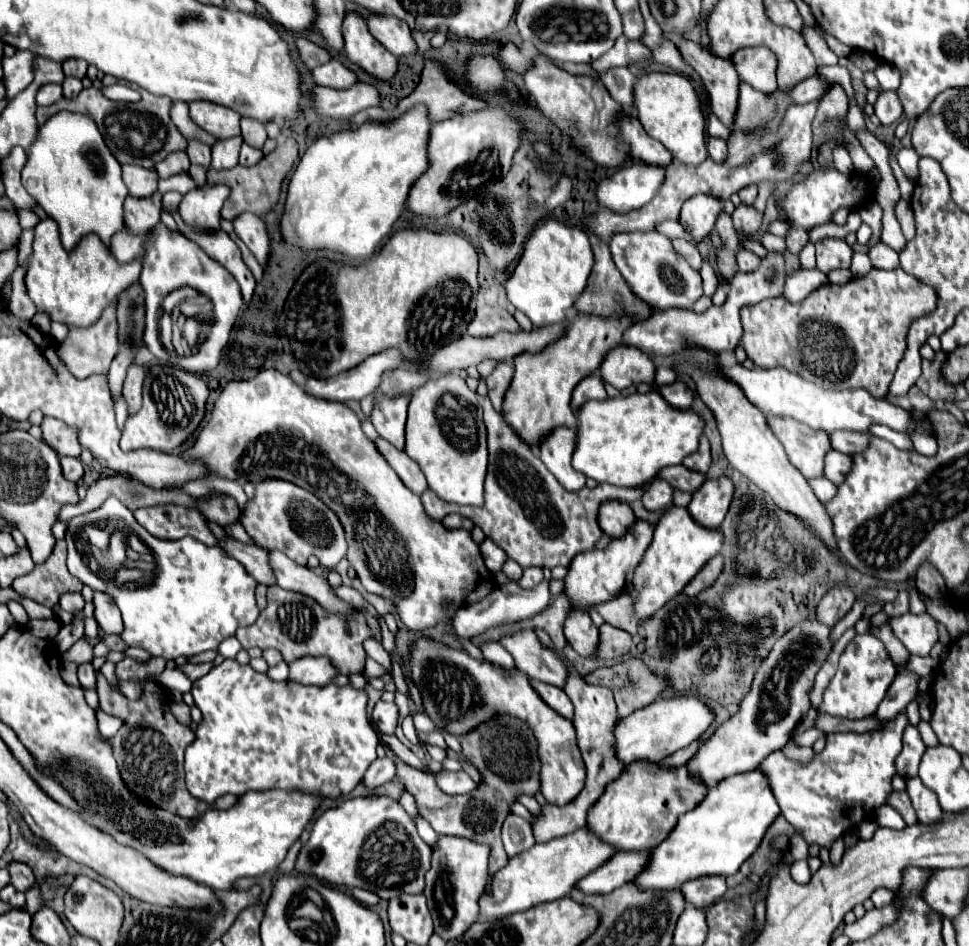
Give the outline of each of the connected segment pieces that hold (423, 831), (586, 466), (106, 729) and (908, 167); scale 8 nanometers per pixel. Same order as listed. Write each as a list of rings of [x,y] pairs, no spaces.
[[[415,816],[415,818],[413,818],[413,822],[415,822],[415,826],[417,826],[419,836],[421,836],[429,846],[433,846],[433,844],[435,844],[435,838],[439,838],[439,836],[437,836],[437,834],[435,834],[435,830],[431,828],[431,824],[429,824],[423,816]]]
[[[657,388],[647,394],[591,400],[577,416],[579,426],[573,468],[597,482],[615,486],[641,486],[655,478],[661,468],[681,464],[687,454],[697,450],[699,436],[705,428],[703,416],[691,408],[673,408]]]
[[[101,708],[97,710],[97,720],[99,720],[99,732],[103,738],[113,738],[117,734],[117,730],[121,728],[121,720],[117,716],[105,714]]]
[[[903,148],[903,150],[899,150],[897,160],[899,160],[899,166],[901,166],[903,174],[905,174],[909,180],[915,182],[915,180],[919,178],[919,156],[913,152],[913,148]]]

